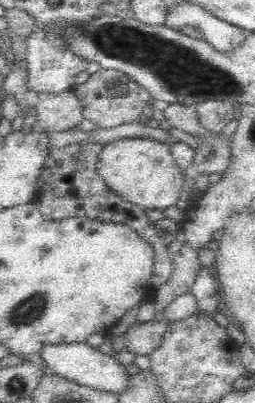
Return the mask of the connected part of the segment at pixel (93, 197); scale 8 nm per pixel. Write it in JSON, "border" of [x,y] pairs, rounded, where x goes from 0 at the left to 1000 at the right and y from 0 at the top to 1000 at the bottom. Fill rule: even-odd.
{"border":[[[314,352],[208,375],[204,385],[184,390],[169,422],[145,444],[133,501],[173,543],[247,546],[325,536],[388,546],[400,553],[482,553],[514,563],[557,593],[588,603],[584,610],[600,618],[604,672],[592,702],[608,715],[627,712],[667,692],[678,672],[647,593],[620,586],[604,571],[608,563],[588,553],[573,521],[455,486],[384,437],[376,400],[400,370],[396,357]]]}

